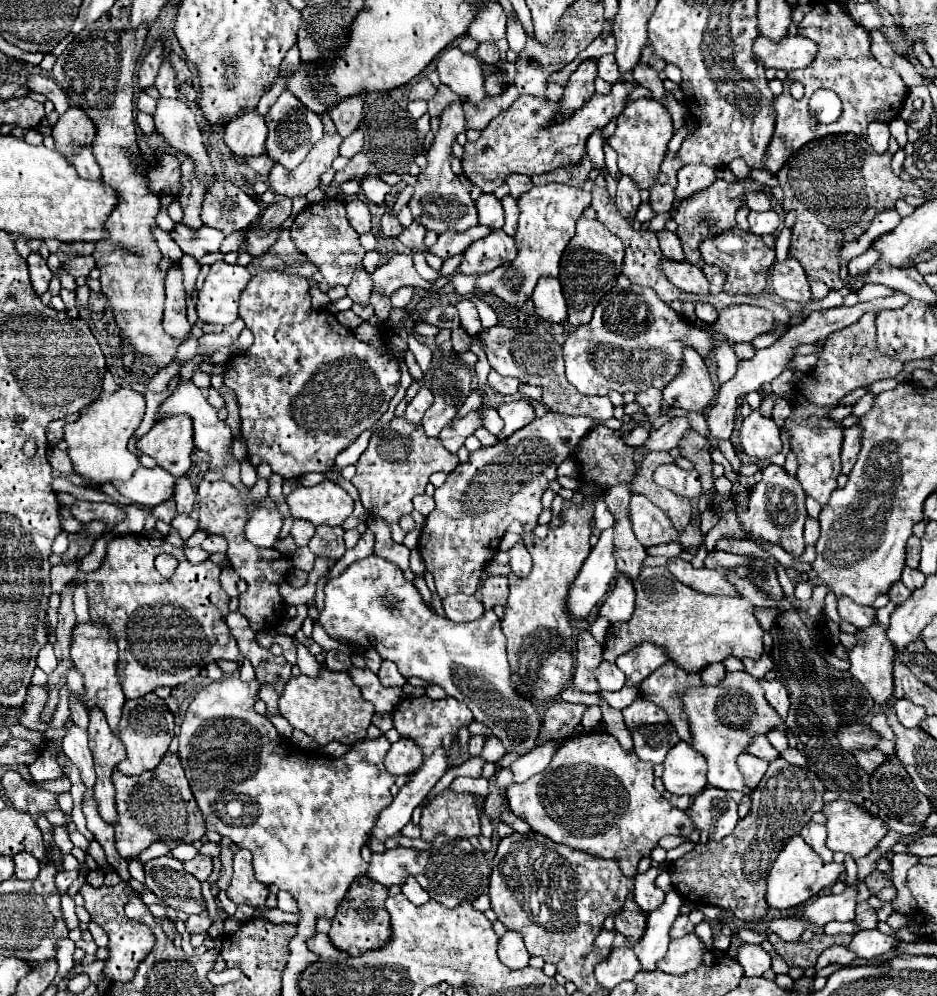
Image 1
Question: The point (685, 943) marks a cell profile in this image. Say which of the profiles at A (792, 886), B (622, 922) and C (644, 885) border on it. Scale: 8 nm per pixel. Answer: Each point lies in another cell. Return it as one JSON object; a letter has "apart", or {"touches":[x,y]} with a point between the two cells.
{"A":"apart","B":"apart","C":"apart"}

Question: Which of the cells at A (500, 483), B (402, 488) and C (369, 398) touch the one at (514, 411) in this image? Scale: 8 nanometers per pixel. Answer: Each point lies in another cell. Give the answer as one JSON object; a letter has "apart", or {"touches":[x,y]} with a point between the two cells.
{"A":{"touches":[518,429]},"B":"apart","C":"apart"}

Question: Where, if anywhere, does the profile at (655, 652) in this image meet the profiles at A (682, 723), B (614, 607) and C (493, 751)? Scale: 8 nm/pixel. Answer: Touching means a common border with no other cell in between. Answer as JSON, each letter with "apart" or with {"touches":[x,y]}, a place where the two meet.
{"A":{"touches":[652,672]},"B":"apart","C":"apart"}

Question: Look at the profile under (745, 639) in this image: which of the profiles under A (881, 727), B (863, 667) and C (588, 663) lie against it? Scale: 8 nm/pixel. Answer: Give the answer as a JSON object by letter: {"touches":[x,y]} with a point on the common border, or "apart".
{"A":"apart","B":"apart","C":{"touches":[602,652]}}

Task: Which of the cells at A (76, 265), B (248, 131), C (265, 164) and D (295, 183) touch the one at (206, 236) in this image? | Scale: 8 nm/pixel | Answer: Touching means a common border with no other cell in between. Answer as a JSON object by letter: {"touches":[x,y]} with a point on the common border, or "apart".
{"A":"apart","B":"apart","C":"apart","D":"apart"}

